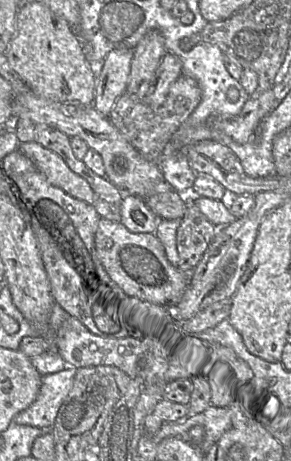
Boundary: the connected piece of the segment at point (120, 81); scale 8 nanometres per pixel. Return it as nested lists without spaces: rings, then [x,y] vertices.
[[[113,49],[96,68],[93,105],[103,116],[109,114],[117,99],[126,92],[133,50]]]

